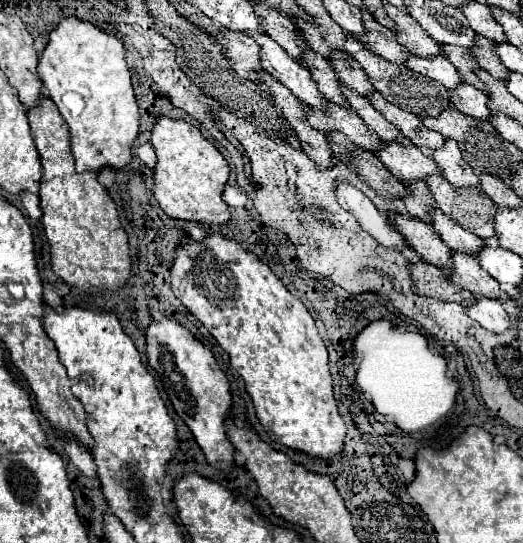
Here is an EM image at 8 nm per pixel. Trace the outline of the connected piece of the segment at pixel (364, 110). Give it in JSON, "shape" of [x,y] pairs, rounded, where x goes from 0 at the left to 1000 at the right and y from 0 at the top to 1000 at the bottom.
{"shape":[[[650,155],[650,166],[658,173],[658,180],[665,184],[665,192],[685,206],[685,214],[696,221],[696,228],[715,239],[730,258],[750,258],[750,262],[776,262],[772,250],[765,247],[761,236],[750,236],[750,228],[723,206],[711,199],[711,192],[704,188],[704,180],[688,177],[685,169],[669,166],[665,158]]]}

